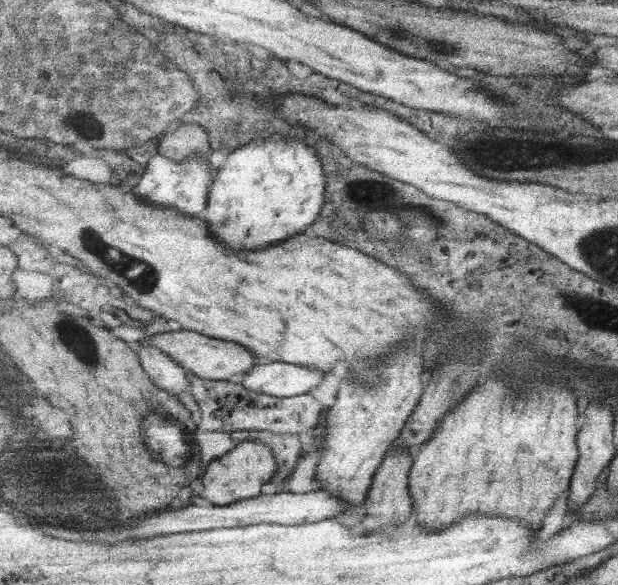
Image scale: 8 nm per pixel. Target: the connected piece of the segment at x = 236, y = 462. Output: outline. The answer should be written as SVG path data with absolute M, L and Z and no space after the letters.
M242 442L222 458L212 461L203 475L204 490L198 497L209 502L212 506L226 507L234 503L259 497L270 479L275 477L278 464L273 449L258 442Z

